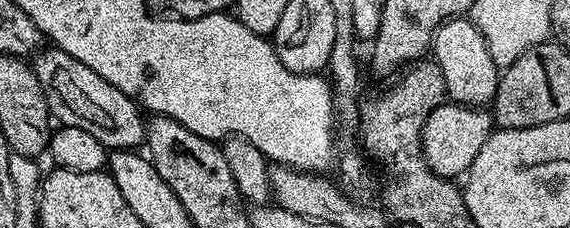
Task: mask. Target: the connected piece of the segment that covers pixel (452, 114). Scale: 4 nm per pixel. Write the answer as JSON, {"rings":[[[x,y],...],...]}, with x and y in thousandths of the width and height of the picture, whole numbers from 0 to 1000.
{"rings":[[[788,439],[777,447],[740,548],[740,680],[751,737],[774,781],[809,785],[867,566],[867,522],[858,478],[807,465]]]}

